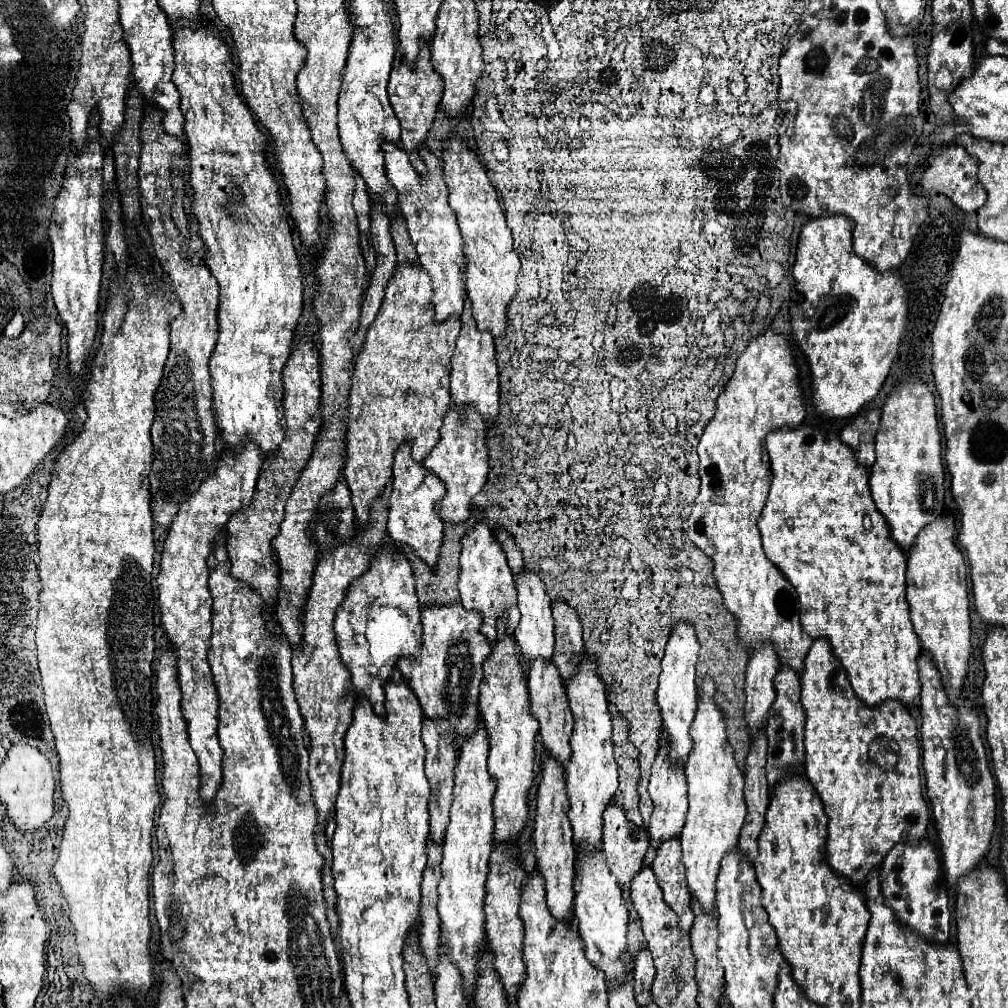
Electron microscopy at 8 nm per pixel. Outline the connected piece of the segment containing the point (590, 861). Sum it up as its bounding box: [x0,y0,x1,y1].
[574,849,628,987]

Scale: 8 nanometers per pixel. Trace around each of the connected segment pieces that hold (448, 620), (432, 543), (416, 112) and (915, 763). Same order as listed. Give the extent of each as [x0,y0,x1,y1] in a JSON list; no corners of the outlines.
[[398,601,490,747],[388,441,446,567],[388,41,442,151],[802,637,930,887]]

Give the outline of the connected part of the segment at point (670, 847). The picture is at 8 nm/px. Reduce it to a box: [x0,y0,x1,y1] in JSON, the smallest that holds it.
[652,837,694,931]

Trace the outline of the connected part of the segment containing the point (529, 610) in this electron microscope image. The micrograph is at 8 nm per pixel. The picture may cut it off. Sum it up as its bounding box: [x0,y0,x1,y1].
[514,567,554,659]

